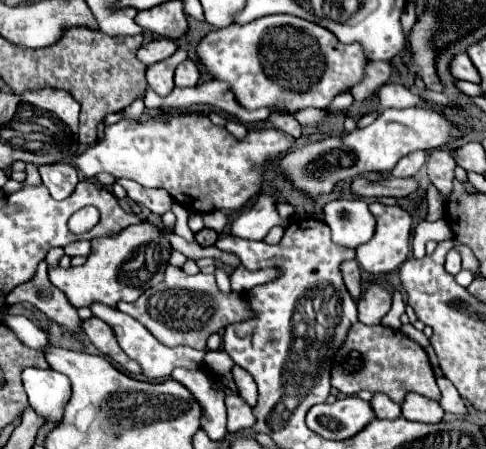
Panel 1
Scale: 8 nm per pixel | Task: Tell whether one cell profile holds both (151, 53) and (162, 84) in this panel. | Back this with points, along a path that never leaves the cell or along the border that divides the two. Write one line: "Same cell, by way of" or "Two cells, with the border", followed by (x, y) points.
Two cells, with the border (146, 66), (150, 66), (154, 63), (158, 63), (158, 61), (168, 59), (168, 57), (171, 57), (177, 51), (177, 48)

